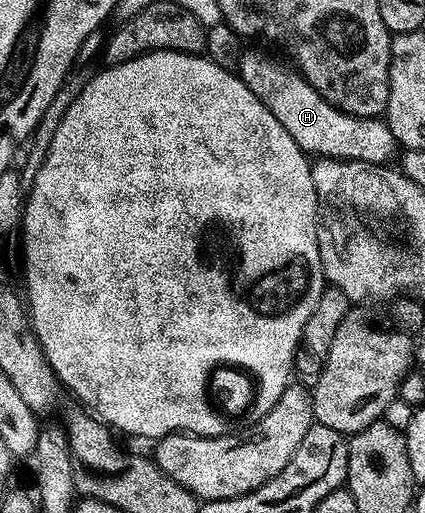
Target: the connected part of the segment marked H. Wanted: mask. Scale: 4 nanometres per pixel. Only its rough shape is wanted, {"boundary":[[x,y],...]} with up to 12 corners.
{"boundary":[[244,50],[237,74],[309,157],[386,164],[382,118],[334,107],[290,62]]}

